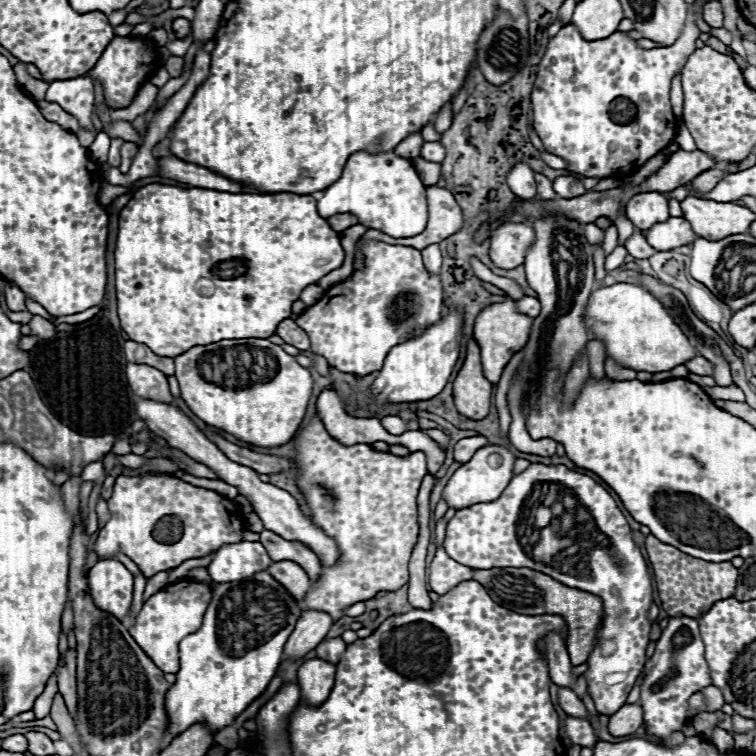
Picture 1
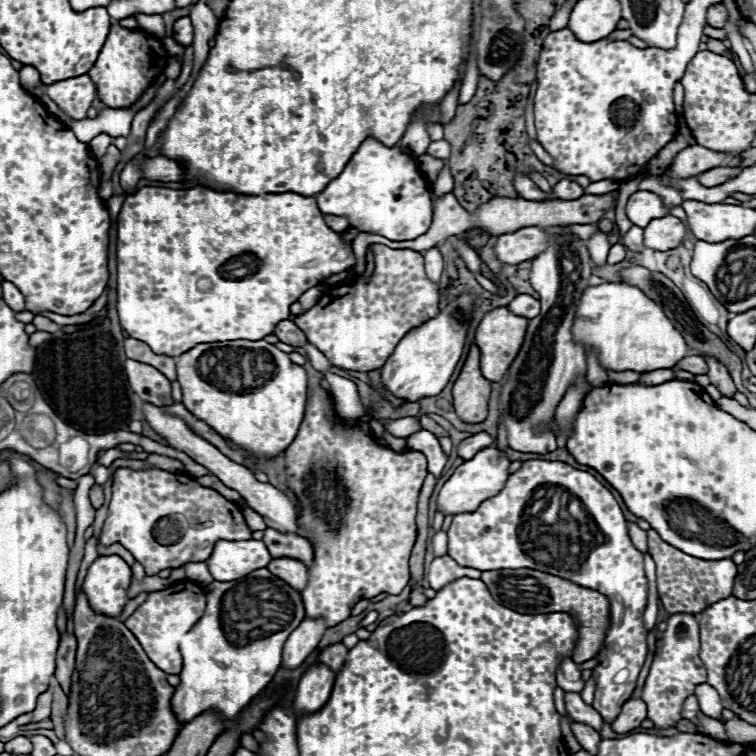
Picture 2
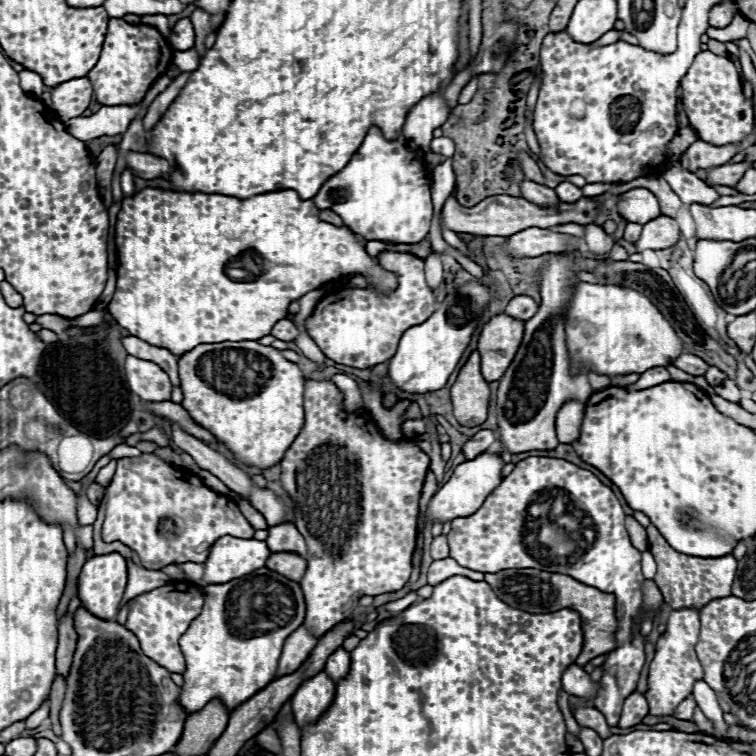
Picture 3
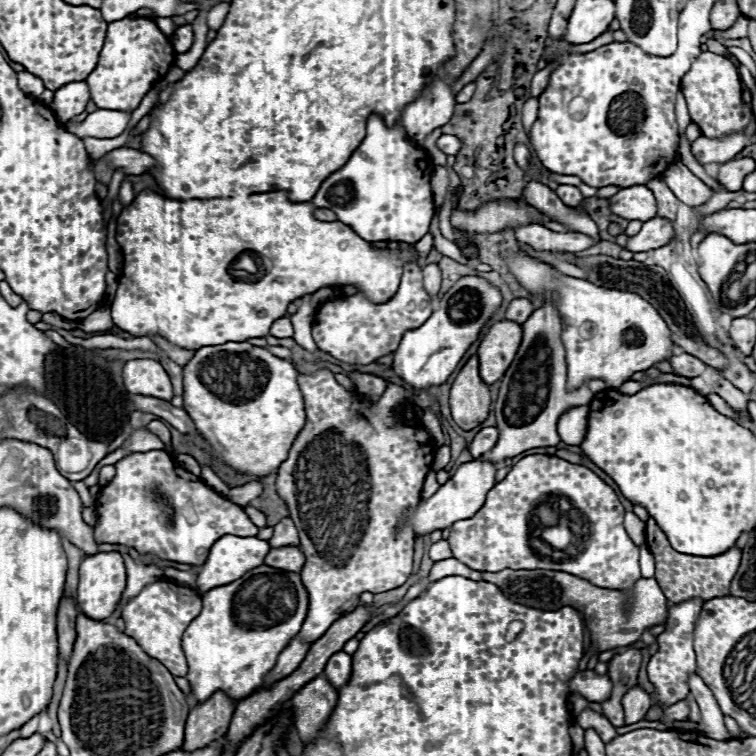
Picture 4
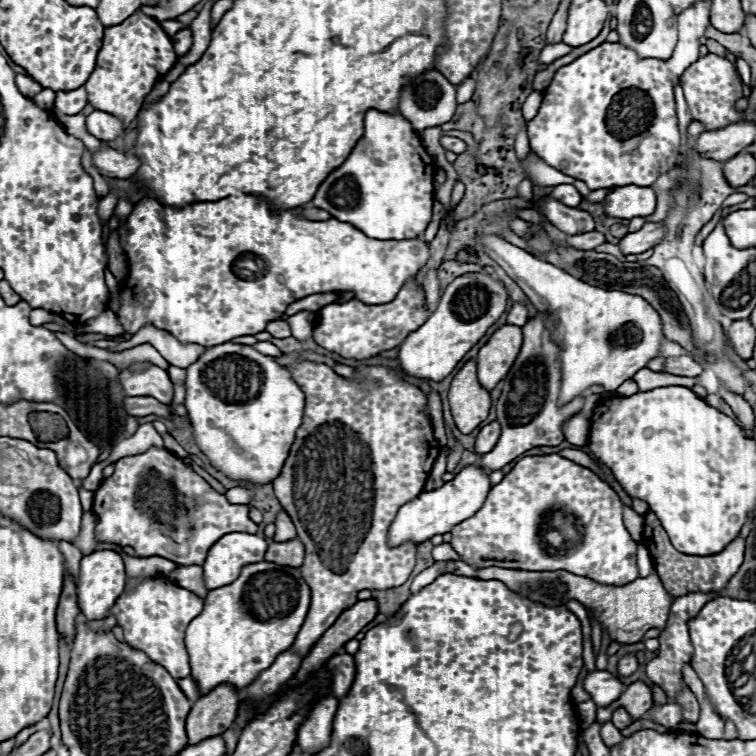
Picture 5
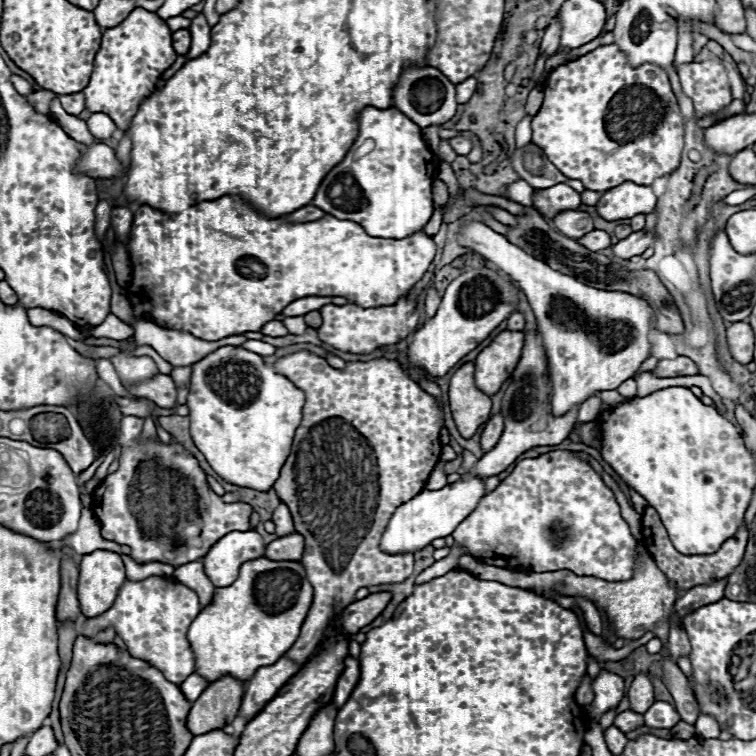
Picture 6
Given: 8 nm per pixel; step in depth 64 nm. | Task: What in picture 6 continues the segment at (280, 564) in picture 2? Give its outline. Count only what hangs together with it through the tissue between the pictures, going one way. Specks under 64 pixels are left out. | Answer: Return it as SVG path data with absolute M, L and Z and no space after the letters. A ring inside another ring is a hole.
M286 534L284 538L276 538L266 546L266 556L270 560L292 560L298 562L304 552L304 536L302 534Z

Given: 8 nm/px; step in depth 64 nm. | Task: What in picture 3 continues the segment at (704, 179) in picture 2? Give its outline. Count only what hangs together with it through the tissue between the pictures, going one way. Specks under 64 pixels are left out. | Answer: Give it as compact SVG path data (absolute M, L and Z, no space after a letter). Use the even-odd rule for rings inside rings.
M728 162L724 166L718 166L714 168L710 174L708 174L708 184L722 184L722 186L730 186L730 188L736 188L736 182L740 182L740 178L744 176L746 170L752 168L752 162Z

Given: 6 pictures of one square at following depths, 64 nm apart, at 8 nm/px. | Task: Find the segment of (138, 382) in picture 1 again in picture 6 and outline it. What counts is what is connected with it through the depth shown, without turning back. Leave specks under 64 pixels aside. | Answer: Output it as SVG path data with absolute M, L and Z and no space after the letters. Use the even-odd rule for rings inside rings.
M158 374L156 378L142 382L134 388L128 388L130 394L138 396L138 398L148 398L152 402L156 402L156 406L166 408L166 410L174 410L176 408L176 384L170 376Z

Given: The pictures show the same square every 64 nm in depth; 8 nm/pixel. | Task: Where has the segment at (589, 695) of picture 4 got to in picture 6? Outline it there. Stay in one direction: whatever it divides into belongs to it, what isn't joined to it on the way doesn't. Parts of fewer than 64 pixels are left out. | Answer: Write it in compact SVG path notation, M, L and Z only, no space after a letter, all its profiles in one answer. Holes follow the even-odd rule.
M602 670L596 680L592 680L592 690L596 696L592 706L596 708L598 714L604 714L604 712L616 708L626 698L624 680L618 674L612 674L606 670Z

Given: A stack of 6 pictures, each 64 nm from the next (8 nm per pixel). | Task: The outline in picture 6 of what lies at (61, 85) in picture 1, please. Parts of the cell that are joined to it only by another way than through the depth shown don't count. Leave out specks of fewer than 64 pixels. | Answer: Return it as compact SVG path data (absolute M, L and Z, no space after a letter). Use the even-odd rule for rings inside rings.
M82 92L66 94L66 96L58 96L58 98L60 98L62 108L64 108L68 114L78 116L78 114L84 110L84 94L82 94Z

